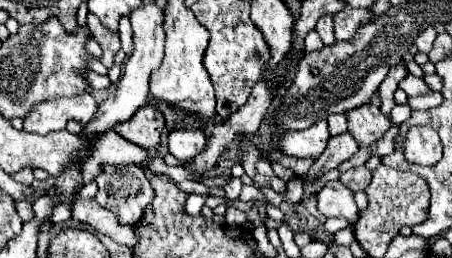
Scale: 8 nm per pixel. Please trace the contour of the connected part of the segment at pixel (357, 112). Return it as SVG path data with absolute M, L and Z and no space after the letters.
M374 97L368 105L360 105L346 113L348 131L354 135L360 147L374 145L390 127L390 119L380 113L380 101Z

